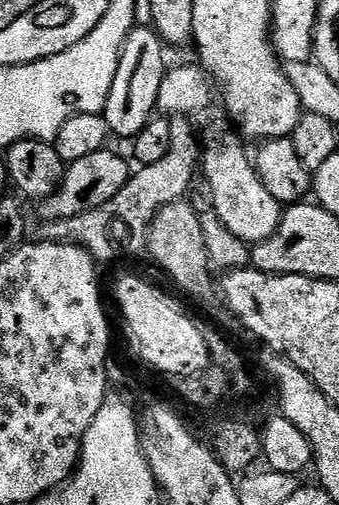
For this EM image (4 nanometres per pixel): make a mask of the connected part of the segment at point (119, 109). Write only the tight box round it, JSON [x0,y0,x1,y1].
[103,26,167,140]

